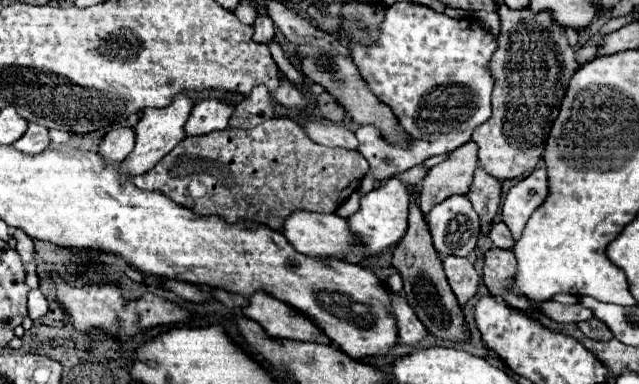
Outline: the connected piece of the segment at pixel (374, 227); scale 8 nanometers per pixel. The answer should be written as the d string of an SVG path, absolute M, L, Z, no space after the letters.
M388 179L386 183L382 183L382 187L360 197L360 209L348 217L348 227L350 227L352 235L356 235L358 239L362 239L362 243L366 243L368 255L372 255L372 257L380 255L386 247L396 245L404 237L406 225L408 225L408 221L406 221L408 201L414 195L416 195L416 191L412 185L406 185L398 179Z

